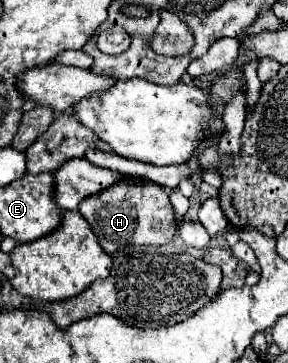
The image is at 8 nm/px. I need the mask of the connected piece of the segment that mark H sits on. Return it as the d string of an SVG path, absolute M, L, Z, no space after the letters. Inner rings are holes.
M122 178L120 182L108 186L104 192L86 196L78 212L88 220L90 228L100 240L100 246L108 254L114 254L128 244L146 244L146 246L168 244L178 230L174 208L170 204L166 188L146 180L132 182L128 178Z

